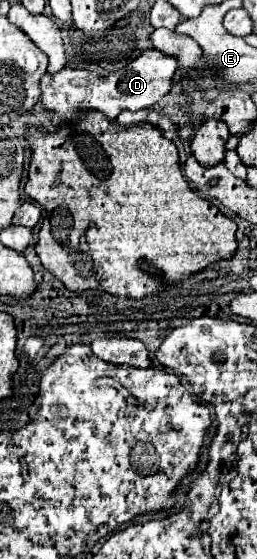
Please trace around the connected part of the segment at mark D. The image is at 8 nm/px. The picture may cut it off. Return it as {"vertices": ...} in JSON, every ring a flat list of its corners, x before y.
{"vertices":[[150,48,144,50,138,58,128,62,124,68,108,74,106,78,100,78,94,72,88,70,74,70,74,68,64,68,58,74,44,74,40,80,42,88,42,104,56,112,58,118,70,120,74,118,76,112,80,110,100,110,104,112,110,120,114,120,120,110,140,110,140,108,150,108,156,104,174,84,174,72,178,68,178,58,160,54,158,50]]}

